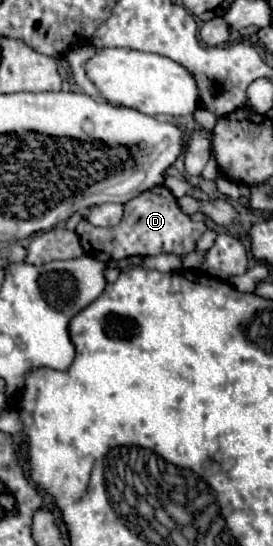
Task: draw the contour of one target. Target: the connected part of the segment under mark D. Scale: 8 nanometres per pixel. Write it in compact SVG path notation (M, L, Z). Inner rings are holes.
M158 184L126 202L124 218L116 228L92 226L86 218L82 218L76 226L76 234L80 238L84 254L92 254L96 258L104 256L104 260L120 260L124 256L156 256L162 252L186 256L196 248L196 242L204 232L206 224L192 222L190 216L180 210L176 196L164 184Z

